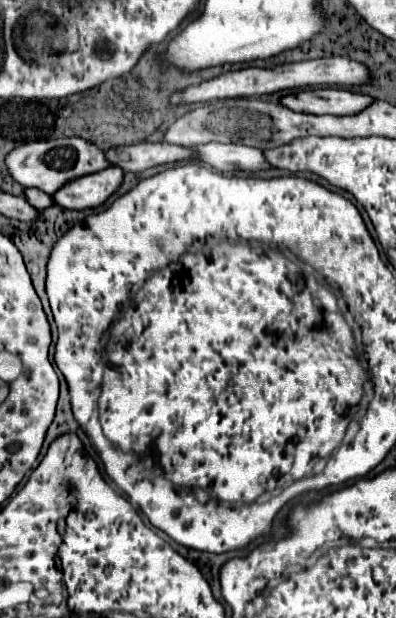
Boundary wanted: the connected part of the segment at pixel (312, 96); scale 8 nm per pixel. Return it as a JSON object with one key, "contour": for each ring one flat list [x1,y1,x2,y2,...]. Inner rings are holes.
{"contour":[[310,88,284,96,280,102,290,110,306,114,334,114,334,116,354,116,372,104,372,96,356,94,346,88]]}

